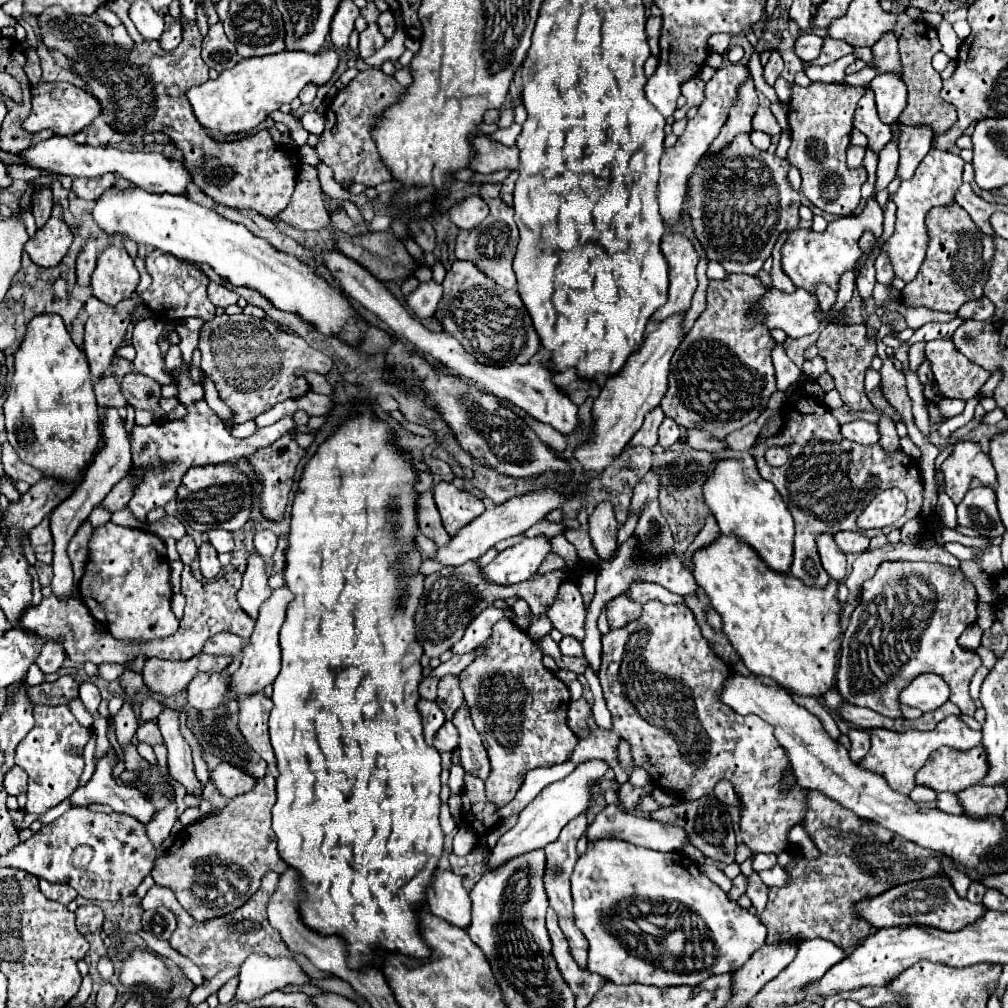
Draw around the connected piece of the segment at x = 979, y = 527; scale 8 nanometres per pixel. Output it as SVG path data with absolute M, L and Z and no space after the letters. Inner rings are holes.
M989 487L969 489L957 505L957 523L975 529L979 535L997 537L1005 533L995 505L995 491Z

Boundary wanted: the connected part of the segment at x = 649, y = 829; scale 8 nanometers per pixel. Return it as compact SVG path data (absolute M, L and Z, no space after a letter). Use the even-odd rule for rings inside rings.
M607 805L587 827L587 839L623 839L659 851L677 851L687 841L687 835L679 827L661 825L653 819L623 813L615 805Z

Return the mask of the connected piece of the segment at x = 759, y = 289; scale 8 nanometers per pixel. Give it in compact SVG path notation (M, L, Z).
M727 275L721 281L709 281L707 287L707 309L695 321L693 329L685 335L685 341L677 347L671 359L669 385L661 401L661 409L667 417L675 419L677 425L691 429L707 429L717 439L725 439L731 431L745 427L749 421L757 419L767 407L767 399L775 393L775 369L771 363L771 351L777 347L777 341L771 337L767 327L759 321L747 321L745 315L753 301L757 301L767 287L759 285L757 277L751 275Z

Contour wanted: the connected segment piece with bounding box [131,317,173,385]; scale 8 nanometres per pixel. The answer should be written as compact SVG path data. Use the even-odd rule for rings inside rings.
M155 317L143 319L135 325L133 347L137 349L137 357L131 361L131 365L133 365L133 371L153 377L161 385L169 385L173 383L173 379L165 371L165 365L159 355L159 347L157 347L157 339L161 333L163 333L163 321L157 321Z

